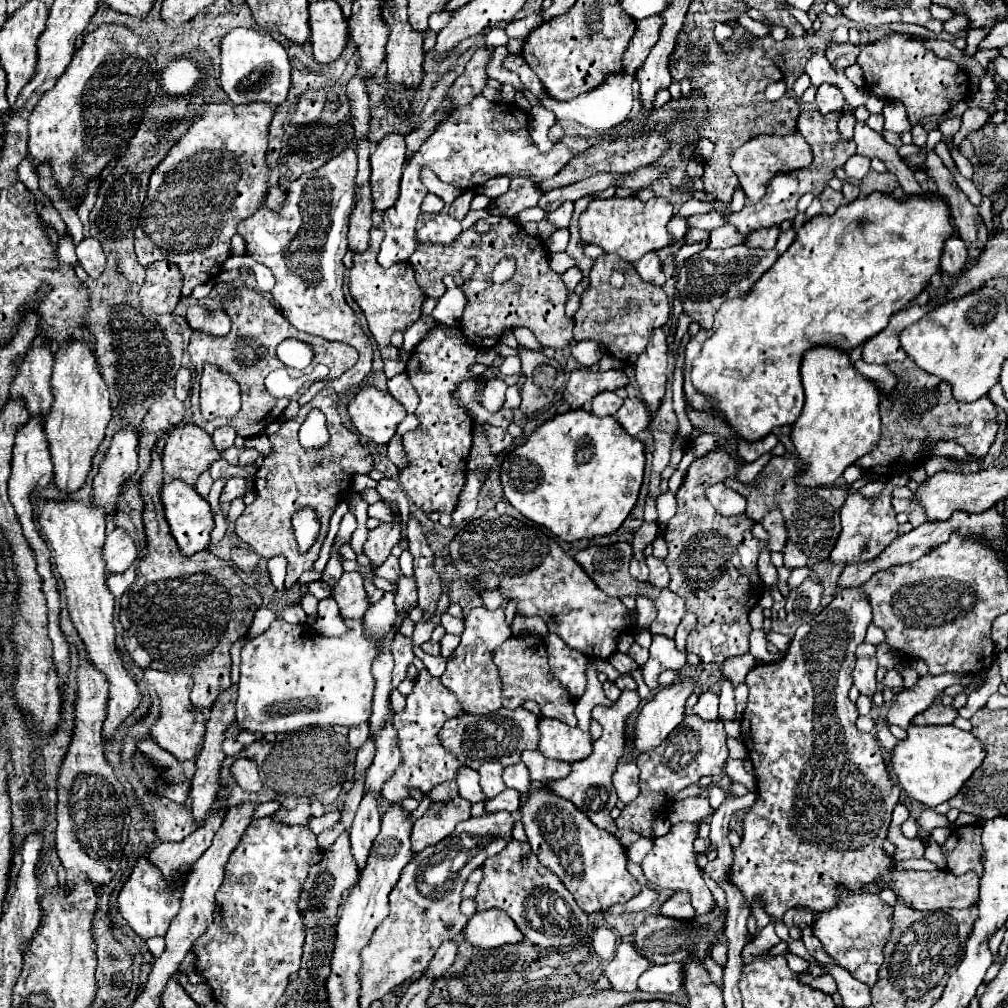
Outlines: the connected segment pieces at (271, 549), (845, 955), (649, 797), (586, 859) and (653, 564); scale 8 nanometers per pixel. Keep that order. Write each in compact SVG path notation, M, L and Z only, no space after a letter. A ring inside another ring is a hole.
M325 387L307 405L303 405L299 409L297 417L285 421L281 425L281 429L269 437L273 443L273 453L263 461L263 465L259 467L259 471L255 475L257 499L255 499L255 503L247 505L245 511L241 513L241 517L235 521L235 525L237 525L235 531L237 531L239 539L243 543L247 543L255 553L259 553L265 559L271 559L275 555L287 557L287 561L289 561L287 577L285 577L287 589L291 589L297 583L301 573L313 569L313 563L317 561L321 545L329 531L329 519L331 519L333 511L337 509L337 505L343 501L345 493L349 491L353 477L359 473L369 475L375 469L373 457L359 443L359 437L343 427L343 423L337 415L335 399L337 399L337 393L333 391L333 387ZM313 409L319 409L321 413L325 413L327 429L331 433L329 445L323 449L317 449L317 451L303 449L299 445L299 435L297 435L301 423ZM305 505L311 505L317 511L317 515L321 519L321 531L319 531L319 537L317 537L315 545L311 547L311 551L301 555L295 545L295 537L293 537L293 529L291 529L291 515L293 515L293 511L297 511Z
M847 893L837 907L817 915L813 933L823 943L825 951L855 979L873 987L877 971L883 963L883 945L891 931L891 907L887 907L877 893Z
M687 715L681 723L683 727L677 727L657 749L651 749L647 753L641 753L635 763L639 767L639 797L637 801L631 801L625 805L623 813L615 823L621 829L631 829L639 833L641 837L655 839L653 835L653 821L657 817L657 811L661 807L667 807L675 801L675 795L697 783L705 775L719 775L723 763L729 757L727 751L727 733L723 729L723 723L717 721L703 721L695 715Z
M531 781L527 799L521 801L519 819L525 825L525 833L533 853L541 865L555 873L571 891L577 905L585 913L607 911L611 905L627 903L639 895L641 885L627 871L627 855L621 841L615 835L599 829L585 817L571 801L557 797L545 783Z
M647 557L647 566L649 568L649 582L651 582L657 589L663 589L669 585L669 571L667 565L663 563L663 559L657 557Z

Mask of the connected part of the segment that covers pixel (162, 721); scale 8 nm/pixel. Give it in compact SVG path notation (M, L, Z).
M145 669L145 677L155 687L161 699L161 717L151 729L153 739L159 743L159 747L175 755L179 761L195 759L197 747L205 737L206 726L203 713L199 717L199 711L195 711L195 707L189 701L189 693L193 689L193 677L189 677L187 673L163 673L155 669Z

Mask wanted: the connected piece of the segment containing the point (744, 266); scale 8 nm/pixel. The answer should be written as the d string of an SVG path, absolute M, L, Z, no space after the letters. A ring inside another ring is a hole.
M735 245L729 249L705 249L693 257L689 257L681 269L677 279L677 289L683 299L683 309L693 317L693 321L699 321L703 329L713 327L713 315L721 307L721 303L745 295L753 283L777 261L779 253L777 249L765 251L765 249L751 249L747 245Z

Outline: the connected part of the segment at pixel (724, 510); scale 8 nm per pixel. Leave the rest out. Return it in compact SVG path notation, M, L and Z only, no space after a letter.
M722 482L707 488L705 493L710 503L721 515L745 513L745 497L725 487Z

